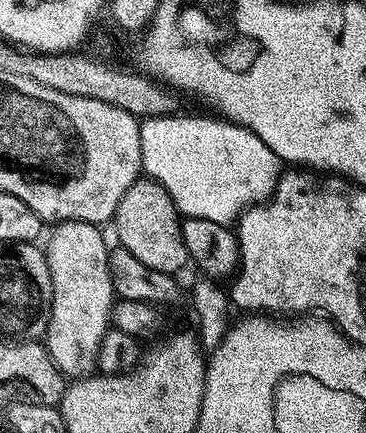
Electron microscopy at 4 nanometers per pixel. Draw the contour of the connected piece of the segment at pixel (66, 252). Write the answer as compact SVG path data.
M60 221L53 226L44 244L48 271L52 275L52 311L44 334L44 344L56 367L70 379L81 379L95 372L98 363L98 344L110 325L110 308L116 294L110 278L110 249L102 238L102 229L83 221Z

